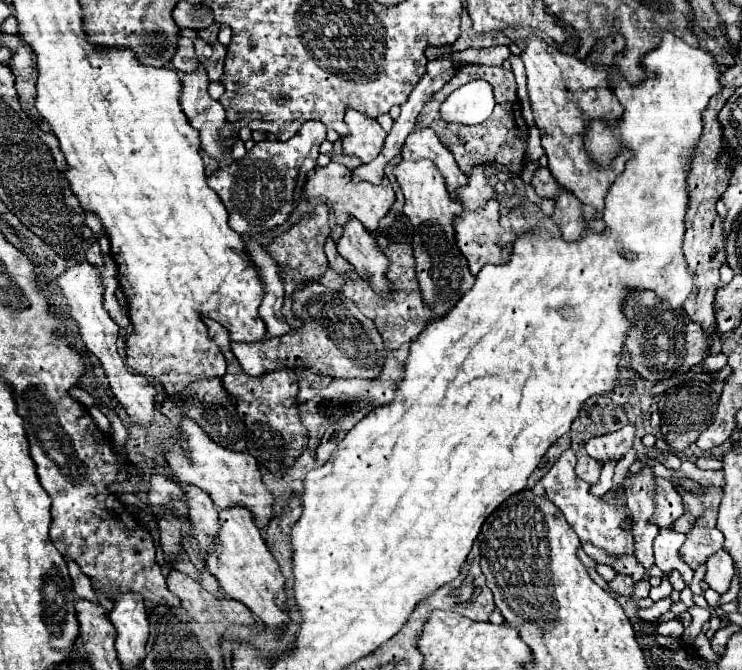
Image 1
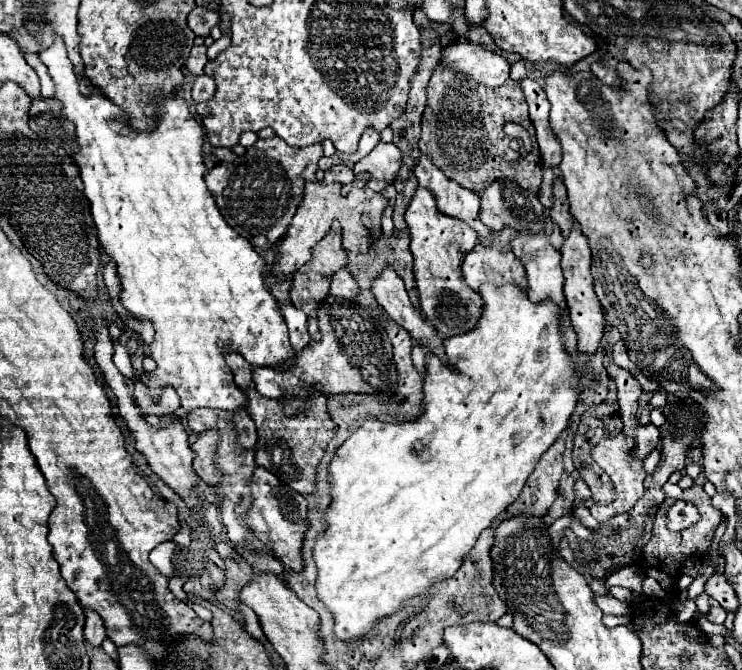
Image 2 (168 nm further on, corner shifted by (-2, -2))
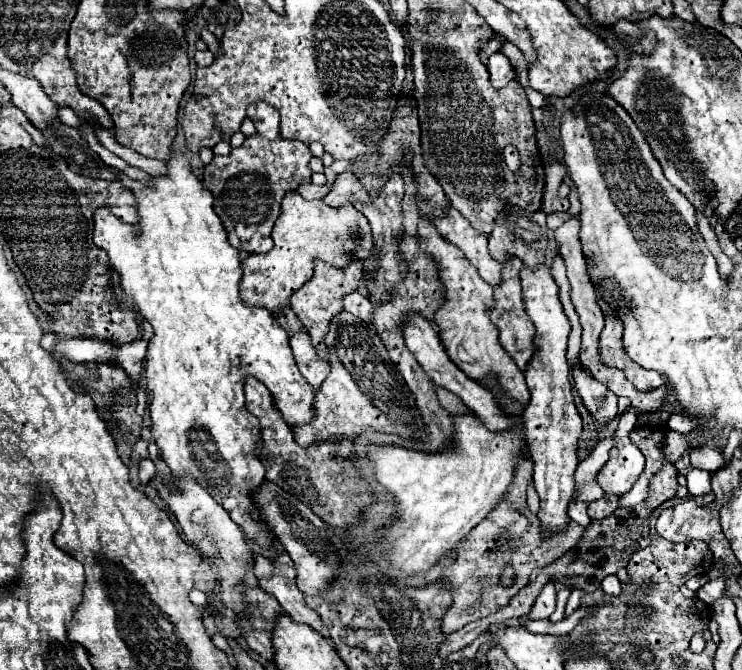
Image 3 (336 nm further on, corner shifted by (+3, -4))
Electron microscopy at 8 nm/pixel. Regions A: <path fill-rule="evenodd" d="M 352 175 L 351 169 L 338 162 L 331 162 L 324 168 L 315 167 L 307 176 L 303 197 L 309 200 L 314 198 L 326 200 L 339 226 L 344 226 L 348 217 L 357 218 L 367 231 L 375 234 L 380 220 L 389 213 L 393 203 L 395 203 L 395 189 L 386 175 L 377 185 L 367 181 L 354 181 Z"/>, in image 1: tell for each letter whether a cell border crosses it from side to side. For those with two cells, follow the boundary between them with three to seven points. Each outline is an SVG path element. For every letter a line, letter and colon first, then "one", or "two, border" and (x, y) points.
A: one

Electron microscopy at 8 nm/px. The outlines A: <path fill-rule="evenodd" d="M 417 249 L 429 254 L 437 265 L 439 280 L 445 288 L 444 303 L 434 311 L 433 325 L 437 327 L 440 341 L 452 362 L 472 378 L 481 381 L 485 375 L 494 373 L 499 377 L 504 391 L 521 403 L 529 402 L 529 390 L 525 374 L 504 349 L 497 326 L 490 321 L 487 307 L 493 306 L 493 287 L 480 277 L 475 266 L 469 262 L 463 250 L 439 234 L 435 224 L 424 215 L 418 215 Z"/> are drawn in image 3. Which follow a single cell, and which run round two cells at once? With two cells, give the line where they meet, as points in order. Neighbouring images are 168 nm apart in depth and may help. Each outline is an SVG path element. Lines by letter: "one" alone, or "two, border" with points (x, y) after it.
A: one

